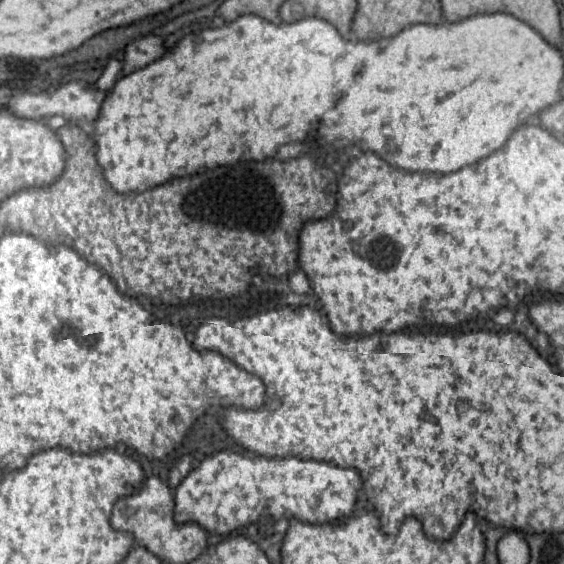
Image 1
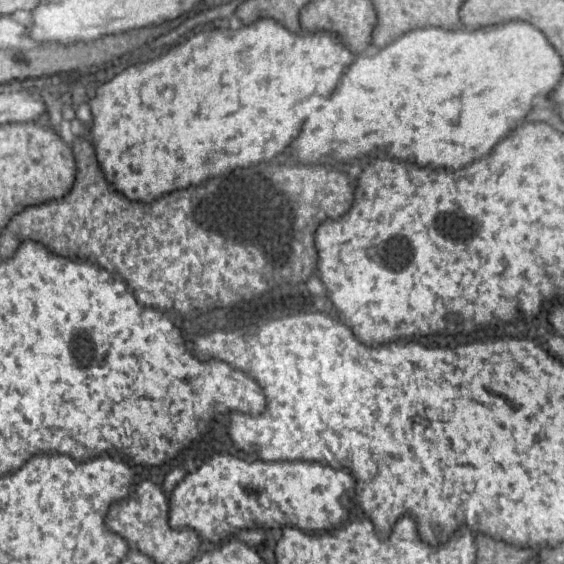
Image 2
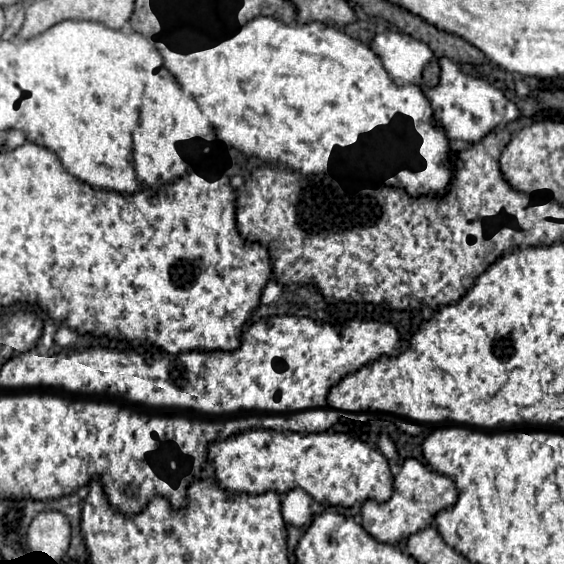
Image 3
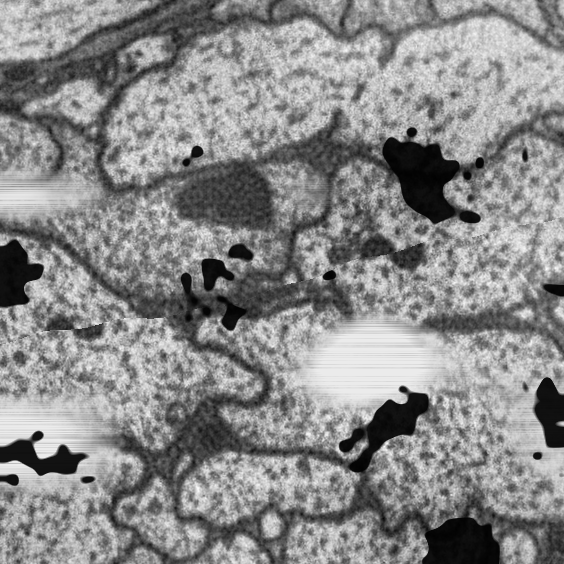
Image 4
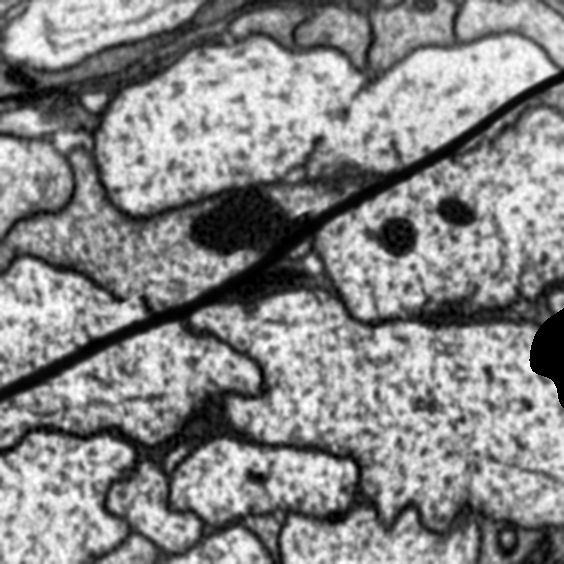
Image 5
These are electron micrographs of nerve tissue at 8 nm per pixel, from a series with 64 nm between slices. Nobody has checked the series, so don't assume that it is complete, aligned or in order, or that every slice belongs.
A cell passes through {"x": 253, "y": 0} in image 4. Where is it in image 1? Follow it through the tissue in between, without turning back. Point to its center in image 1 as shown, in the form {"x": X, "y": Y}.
{"x": 265, "y": 1}

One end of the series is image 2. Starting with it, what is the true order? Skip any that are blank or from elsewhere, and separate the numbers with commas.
2, 5, 1, 4, 3

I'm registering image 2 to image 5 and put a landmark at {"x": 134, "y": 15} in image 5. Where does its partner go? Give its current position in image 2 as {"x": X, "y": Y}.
{"x": 138, "y": 1}

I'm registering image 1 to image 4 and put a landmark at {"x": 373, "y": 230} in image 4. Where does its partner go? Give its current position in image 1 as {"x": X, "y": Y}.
{"x": 377, "y": 228}

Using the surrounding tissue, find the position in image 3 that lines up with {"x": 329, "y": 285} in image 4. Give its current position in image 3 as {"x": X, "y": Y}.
{"x": 259, "y": 305}

